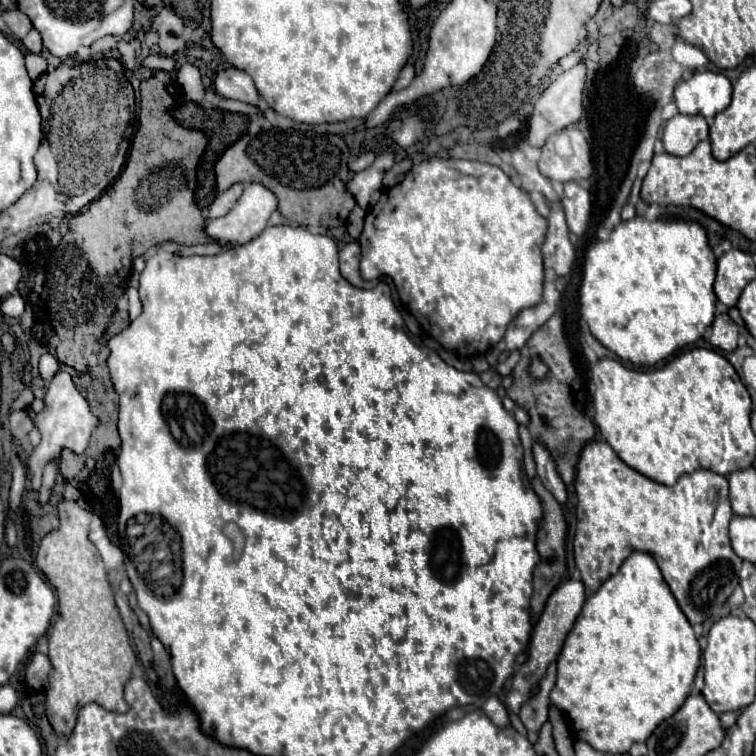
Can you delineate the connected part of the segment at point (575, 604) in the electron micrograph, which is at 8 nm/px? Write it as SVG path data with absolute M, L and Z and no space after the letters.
M564 581L548 599L544 613L540 615L540 619L534 623L534 631L532 631L532 641L530 641L530 653L528 653L528 661L524 665L520 665L520 669L514 673L512 677L512 691L506 695L506 707L510 713L518 715L520 707L528 701L534 699L534 687L540 685L540 681L546 675L548 663L552 659L556 659L556 655L560 653L564 639L568 635L568 631L572 629L572 623L576 621L576 615L580 613L580 607L586 599L586 589L582 585L582 581Z

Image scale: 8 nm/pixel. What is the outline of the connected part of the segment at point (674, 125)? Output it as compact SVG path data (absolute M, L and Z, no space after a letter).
M676 115L672 117L662 133L664 149L672 155L686 157L692 153L692 149L708 139L708 123L700 115Z

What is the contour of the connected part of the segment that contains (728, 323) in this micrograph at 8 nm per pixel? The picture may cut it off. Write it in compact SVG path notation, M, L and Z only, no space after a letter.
M728 313L724 315L718 315L710 327L710 333L708 333L708 341L722 349L722 351L734 351L738 345L738 325L728 317Z

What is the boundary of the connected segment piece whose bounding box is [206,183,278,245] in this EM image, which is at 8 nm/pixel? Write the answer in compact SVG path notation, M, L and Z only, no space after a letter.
M248 183L242 197L228 215L218 219L208 219L206 233L218 243L236 243L236 245L248 243L268 227L268 219L276 209L278 209L278 199L270 189L266 189L262 183Z

